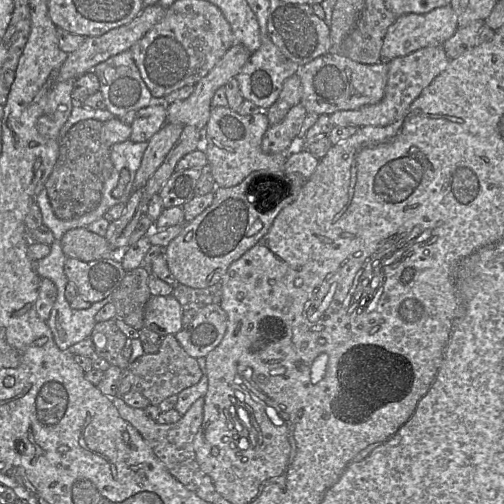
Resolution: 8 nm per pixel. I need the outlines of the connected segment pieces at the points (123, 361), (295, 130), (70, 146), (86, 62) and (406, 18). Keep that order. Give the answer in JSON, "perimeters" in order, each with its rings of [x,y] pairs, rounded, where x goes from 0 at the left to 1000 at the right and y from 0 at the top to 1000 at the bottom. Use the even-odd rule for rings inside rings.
{"perimeters":[[[[226,633],[190,639],[179,671],[188,687],[188,706],[240,732],[256,728],[258,714],[242,704],[242,694],[258,673],[238,655]]],[[[597,202],[579,210],[558,242],[532,252],[518,280],[520,300],[530,306],[567,302],[579,280],[591,272],[607,226]]],[[[188,236],[161,238],[119,276],[117,308],[87,371],[103,417],[119,437],[161,431],[185,419],[200,399],[206,357],[198,339],[218,312],[218,292],[202,280],[202,248]]],[[[315,8],[288,12],[278,28],[254,48],[222,58],[200,71],[171,73],[151,101],[135,107],[133,117],[119,135],[115,161],[151,159],[159,151],[181,143],[190,129],[210,121],[218,113],[258,99],[274,79],[321,40],[329,18]]],[[[893,10],[845,28],[804,28],[770,56],[756,95],[758,121],[806,111],[857,89],[877,89],[909,58],[907,34]]]]}

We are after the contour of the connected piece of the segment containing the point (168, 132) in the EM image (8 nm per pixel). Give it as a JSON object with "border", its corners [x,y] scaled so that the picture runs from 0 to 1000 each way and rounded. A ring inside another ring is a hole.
{"border":[[[331,242],[298,274],[280,327],[270,341],[266,377],[286,373],[296,353],[317,331],[331,306],[353,280],[361,258],[363,248]]]}

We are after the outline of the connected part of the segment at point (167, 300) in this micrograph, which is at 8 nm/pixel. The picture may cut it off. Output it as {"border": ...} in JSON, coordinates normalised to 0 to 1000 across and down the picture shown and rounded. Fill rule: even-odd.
{"border":[[[343,585],[302,587],[286,617],[286,649],[313,663],[347,665],[363,651],[363,611]]]}

